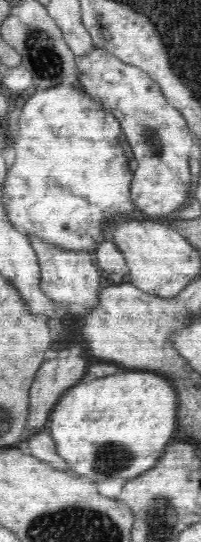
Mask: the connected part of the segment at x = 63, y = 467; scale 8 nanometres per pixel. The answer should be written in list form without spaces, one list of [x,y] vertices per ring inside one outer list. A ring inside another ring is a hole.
[[[49,430],[32,434],[28,440],[21,440],[18,448],[23,454],[35,456],[62,472],[70,472],[68,463],[56,453],[56,443],[52,441]]]

